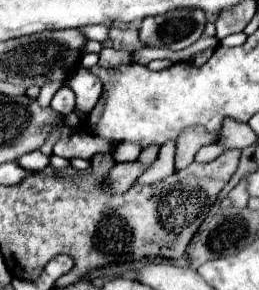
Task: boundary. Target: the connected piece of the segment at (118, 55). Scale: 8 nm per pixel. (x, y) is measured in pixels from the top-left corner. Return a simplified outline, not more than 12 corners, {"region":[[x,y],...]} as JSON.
{"region":[[103,48],[98,65],[106,69],[128,64],[131,53]]}

